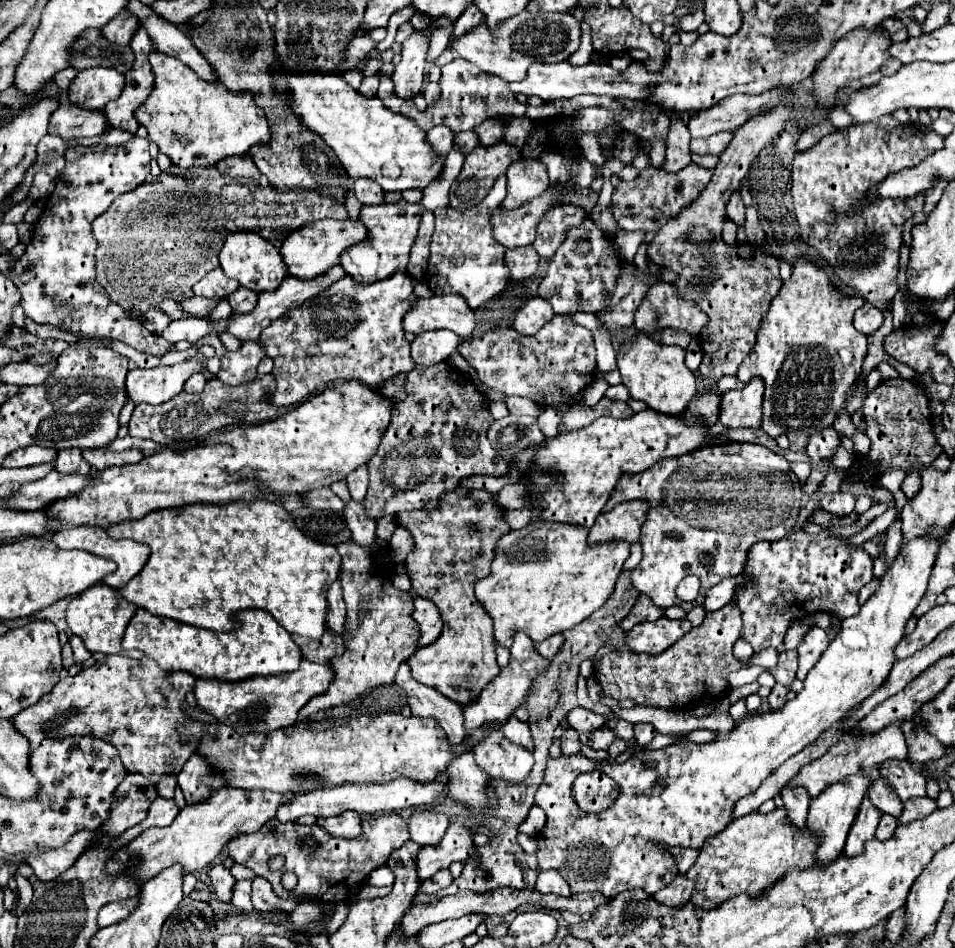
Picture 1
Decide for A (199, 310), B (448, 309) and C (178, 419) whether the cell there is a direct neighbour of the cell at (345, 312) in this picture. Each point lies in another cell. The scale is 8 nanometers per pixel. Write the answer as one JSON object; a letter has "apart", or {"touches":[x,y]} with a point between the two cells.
{"A":"apart","B":{"touches":[406,313]},"C":{"touches":[274,404]}}

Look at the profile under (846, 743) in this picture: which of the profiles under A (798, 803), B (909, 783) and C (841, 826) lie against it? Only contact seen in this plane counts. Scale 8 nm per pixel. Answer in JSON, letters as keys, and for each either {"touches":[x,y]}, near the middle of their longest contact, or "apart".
{"A":{"touches":[802,786]},"B":{"touches":[886,761]},"C":{"touches":[841,780]}}

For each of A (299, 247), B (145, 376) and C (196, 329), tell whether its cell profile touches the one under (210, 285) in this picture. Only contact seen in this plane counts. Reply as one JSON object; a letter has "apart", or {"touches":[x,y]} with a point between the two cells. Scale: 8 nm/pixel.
{"A":"apart","B":"apart","C":"apart"}

